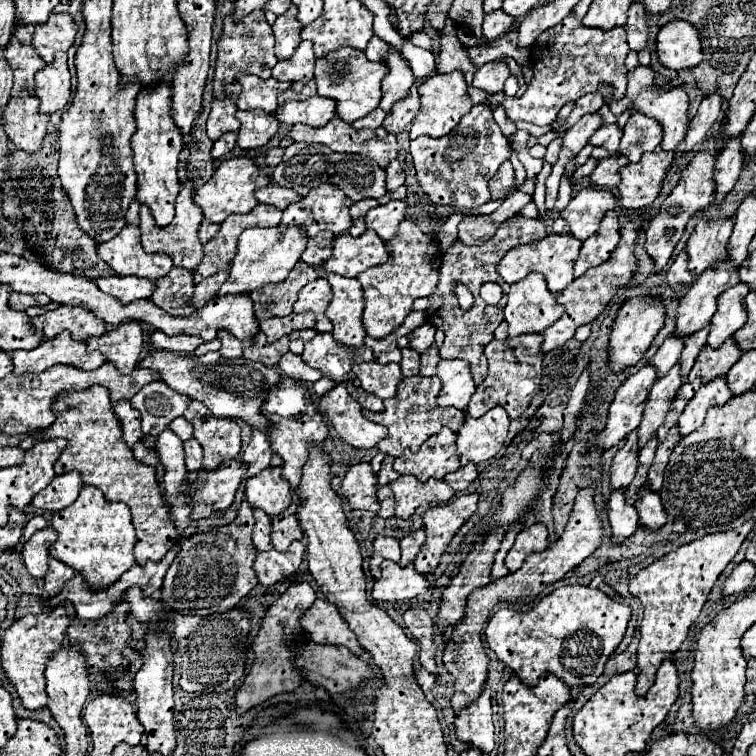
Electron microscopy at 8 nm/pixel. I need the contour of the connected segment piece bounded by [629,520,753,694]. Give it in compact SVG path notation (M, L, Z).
M747 520L737 530L705 534L703 538L697 538L691 544L683 544L677 550L657 558L653 564L639 570L639 574L631 580L629 592L637 596L645 608L643 622L639 628L641 634L639 650L637 650L639 676L637 676L635 694L645 694L655 682L657 666L679 650L681 642L687 638L689 626L697 620L715 580L725 570L725 566L735 558L751 528L753 528L753 520Z

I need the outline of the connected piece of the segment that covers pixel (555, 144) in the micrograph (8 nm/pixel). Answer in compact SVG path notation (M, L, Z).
M555 138L549 146L547 146L547 154L545 154L545 162L549 162L549 164L555 164L557 162L557 158L559 158L559 152L561 152L561 146L563 146L563 140L561 138Z

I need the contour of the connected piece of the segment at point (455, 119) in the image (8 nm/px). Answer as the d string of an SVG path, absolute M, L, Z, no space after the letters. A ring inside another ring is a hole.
M457 70L449 72L449 74L435 74L435 76L427 78L419 86L419 94L421 94L421 110L409 128L409 138L445 136L459 124L461 116L473 108L473 102L471 102L469 92L467 92L467 82L465 82L463 74Z

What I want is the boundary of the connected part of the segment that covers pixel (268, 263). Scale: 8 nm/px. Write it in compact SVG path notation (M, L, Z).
M249 228L243 230L239 236L237 256L233 260L229 280L219 288L219 296L225 294L249 294L257 288L263 288L267 284L279 284L287 278L291 268L299 262L301 252L307 246L307 236L297 230L289 228L287 232L279 232L277 228Z

